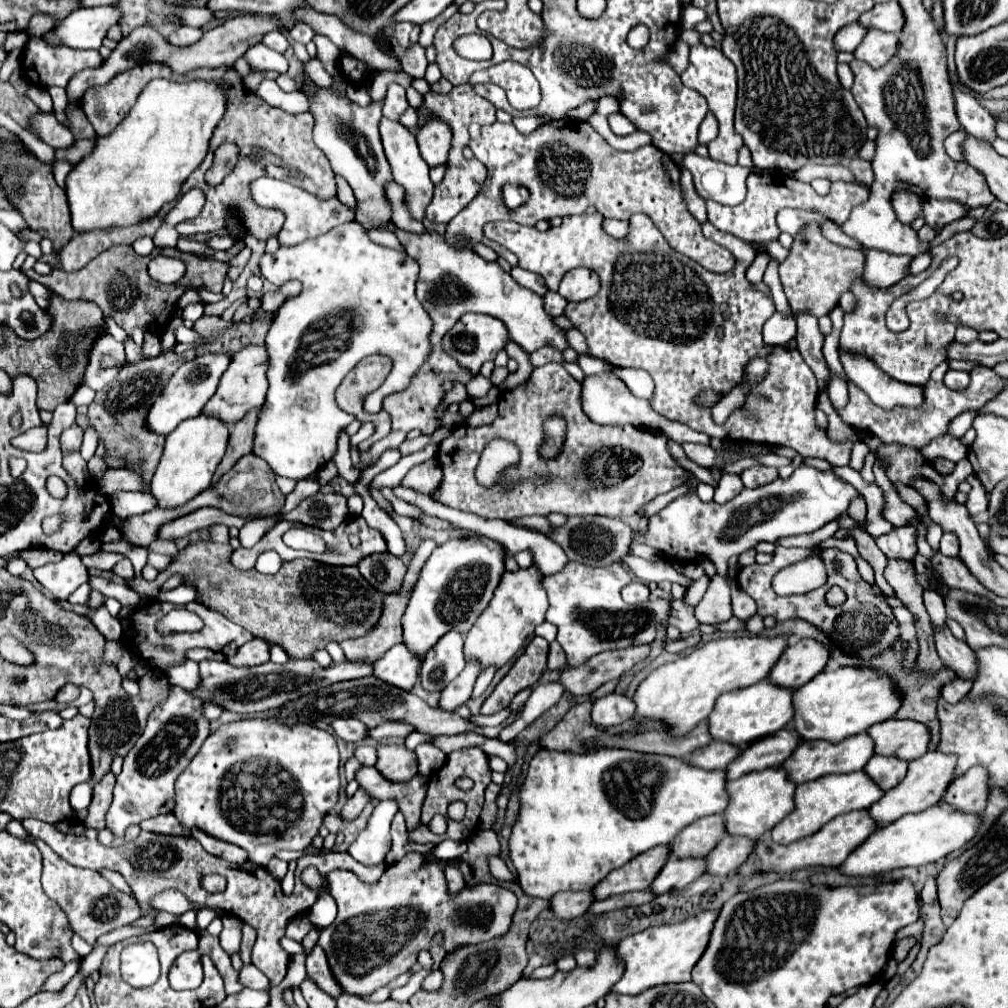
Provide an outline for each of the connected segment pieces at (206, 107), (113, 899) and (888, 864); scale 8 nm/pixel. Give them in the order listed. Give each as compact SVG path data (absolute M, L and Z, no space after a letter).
M154 79L142 91L130 115L106 137L98 137L90 155L86 155L66 177L66 197L72 215L74 231L96 231L140 225L152 219L164 203L178 197L186 177L202 163L208 151L208 141L224 115L224 91L216 83L190 81L172 83L168 79Z
M36 839L38 849L44 857L44 871L42 871L42 887L50 899L54 899L62 911L66 913L70 927L86 941L94 943L96 937L102 933L110 933L122 925L132 923L140 917L140 907L134 897L128 897L126 893L118 891L112 883L102 879L100 875L94 875L90 869L80 869L64 859L60 859L44 841Z
M936 803L926 811L904 815L890 825L878 827L854 851L850 851L846 861L836 869L846 877L874 877L892 869L928 865L964 847L964 843L976 835L980 821L980 815L966 815L962 811L954 811L952 807L946 807L944 803Z

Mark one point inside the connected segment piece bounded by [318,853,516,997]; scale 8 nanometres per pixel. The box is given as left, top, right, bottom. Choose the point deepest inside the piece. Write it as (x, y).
(380, 928)

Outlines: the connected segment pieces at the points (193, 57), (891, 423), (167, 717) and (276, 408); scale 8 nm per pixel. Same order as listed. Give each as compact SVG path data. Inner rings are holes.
M236 15L236 17L230 17L226 19L224 23L220 25L214 25L210 27L208 31L204 31L202 39L196 41L194 45L188 45L188 47L178 47L178 45L172 45L166 37L160 35L160 31L152 25L140 25L136 27L128 37L122 37L118 41L118 45L112 49L112 55L96 69L84 69L80 73L76 73L66 91L68 91L68 101L70 103L76 103L82 95L82 91L86 91L88 87L92 85L104 85L104 83L110 83L110 79L114 79L120 71L128 71L136 65L142 65L142 63L162 63L162 65L168 65L174 73L178 75L186 75L194 69L200 69L200 67L210 67L210 69L216 69L216 67L232 67L234 61L238 57L244 55L246 47L250 47L250 43L260 43L262 41L262 35L266 31L274 31L278 29L280 25L286 25L286 27L292 27L296 23L294 17L282 17L282 19L272 19L270 15Z
M978 365L970 371L970 387L966 391L950 391L944 383L936 383L936 381L928 381L924 385L924 405L918 409L906 409L906 407L896 407L892 411L886 411L878 405L872 405L872 401L854 385L850 387L850 401L848 405L840 411L840 417L850 423L854 429L858 431L870 431L872 435L876 435L882 443L906 443L908 447L916 447L922 449L926 447L932 439L940 437L946 433L946 427L950 423L950 419L954 419L956 415L964 413L964 411L978 411L982 409L986 403L990 403L1002 389L1004 389L1004 379L1000 375L996 375L994 369L986 367L986 365Z
M170 687L166 701L150 713L142 737L124 757L122 773L116 777L114 801L106 813L106 829L110 829L114 837L124 837L124 831L130 825L138 825L144 819L174 809L174 781L200 751L208 733L202 701L194 699L180 687Z
M356 221L338 225L318 239L308 239L298 247L280 247L276 253L264 253L260 259L260 269L262 275L275 286L282 286L290 279L302 281L302 293L298 297L290 297L278 309L266 335L266 375L270 387L266 401L258 413L252 453L262 457L276 475L300 481L332 459L340 429L348 427L354 421L354 415L342 411L336 403L336 389L346 373L354 369L356 363L366 355L382 353L394 361L394 367L380 391L382 399L390 393L406 389L410 385L412 373L418 371L418 367L428 357L428 333L432 329L432 323L430 315L416 299L418 263L414 263L414 259L410 259L404 251L382 247L370 241Z

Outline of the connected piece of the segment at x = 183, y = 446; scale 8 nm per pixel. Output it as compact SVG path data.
M198 415L194 419L182 421L180 427L166 437L162 459L150 483L150 495L156 499L158 507L160 509L182 507L198 493L202 493L206 487L210 487L212 475L224 457L226 443L228 443L228 427L218 419Z

